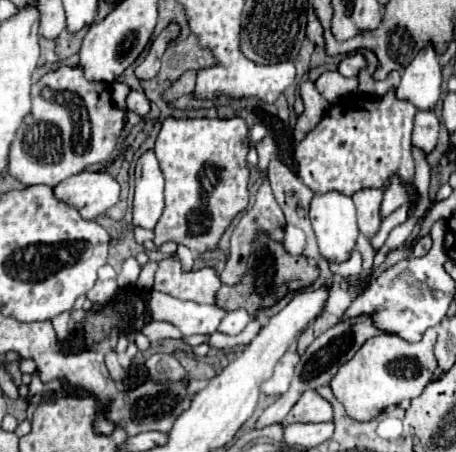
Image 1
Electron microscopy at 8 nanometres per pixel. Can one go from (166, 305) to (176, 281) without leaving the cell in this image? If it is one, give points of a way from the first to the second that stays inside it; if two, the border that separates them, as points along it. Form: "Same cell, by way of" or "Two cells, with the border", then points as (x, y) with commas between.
Two cells, with the border (152, 290), (163, 292), (164, 294), (169, 294), (170, 296), (177, 298), (178, 300), (196, 302), (196, 304), (212, 305), (216, 303)

